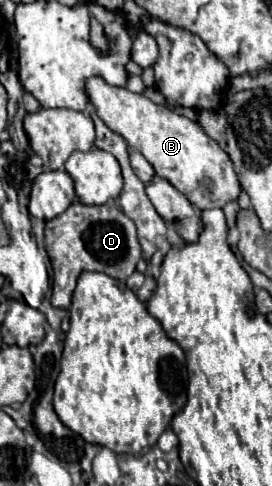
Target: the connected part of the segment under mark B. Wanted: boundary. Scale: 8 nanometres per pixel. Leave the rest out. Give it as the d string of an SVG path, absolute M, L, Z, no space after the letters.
M102 78L88 80L86 92L104 124L118 132L130 148L142 152L156 174L176 184L176 188L184 192L194 208L224 208L228 202L238 200L242 188L232 170L232 162L220 144L200 128L200 124L182 114L176 114L166 106L154 104L144 94L134 94L128 88L110 86Z

